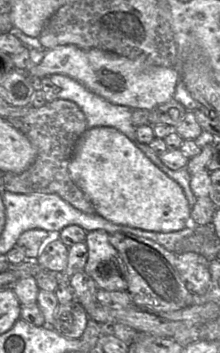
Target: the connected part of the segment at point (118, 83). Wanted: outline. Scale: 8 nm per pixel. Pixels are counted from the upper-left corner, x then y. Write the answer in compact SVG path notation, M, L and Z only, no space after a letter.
M74 45L58 46L47 50L40 63L32 65L23 72L28 76L40 78L52 74L63 74L75 79L93 93L113 104L148 111L171 100L180 81L179 68L147 66L139 61L111 52L99 49L81 49Z

